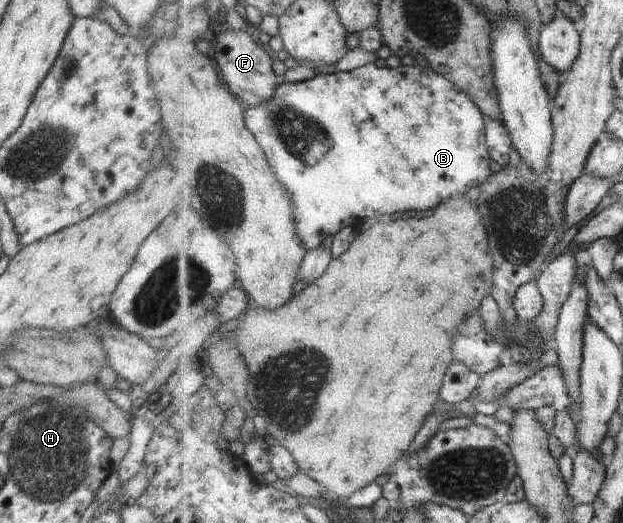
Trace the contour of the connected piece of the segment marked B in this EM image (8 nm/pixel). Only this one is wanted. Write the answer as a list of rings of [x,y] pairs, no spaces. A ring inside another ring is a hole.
[[[369,63],[353,71],[331,73],[330,75],[322,75],[314,77],[306,81],[291,83],[285,82],[281,77],[276,95],[268,101],[263,101],[261,105],[250,107],[246,111],[246,122],[248,127],[256,135],[260,145],[264,147],[264,151],[268,154],[268,159],[272,163],[272,167],[277,172],[277,176],[284,182],[291,198],[294,200],[294,211],[298,226],[299,236],[308,251],[318,249],[319,247],[331,243],[343,229],[353,227],[359,220],[367,220],[373,218],[375,214],[403,214],[409,210],[417,210],[417,212],[427,212],[427,210],[435,210],[439,204],[443,204],[449,198],[463,198],[469,190],[480,188],[485,183],[489,183],[493,172],[492,152],[488,145],[488,126],[486,116],[477,106],[477,103],[464,90],[461,90],[450,78],[439,74],[433,66],[425,67],[420,65],[400,67],[379,67],[375,63]],[[325,128],[325,134],[331,136],[337,144],[337,158],[325,158],[325,170],[305,170],[305,165],[300,160],[305,158],[305,152],[309,148],[311,142],[307,142],[309,138],[321,134]]]

